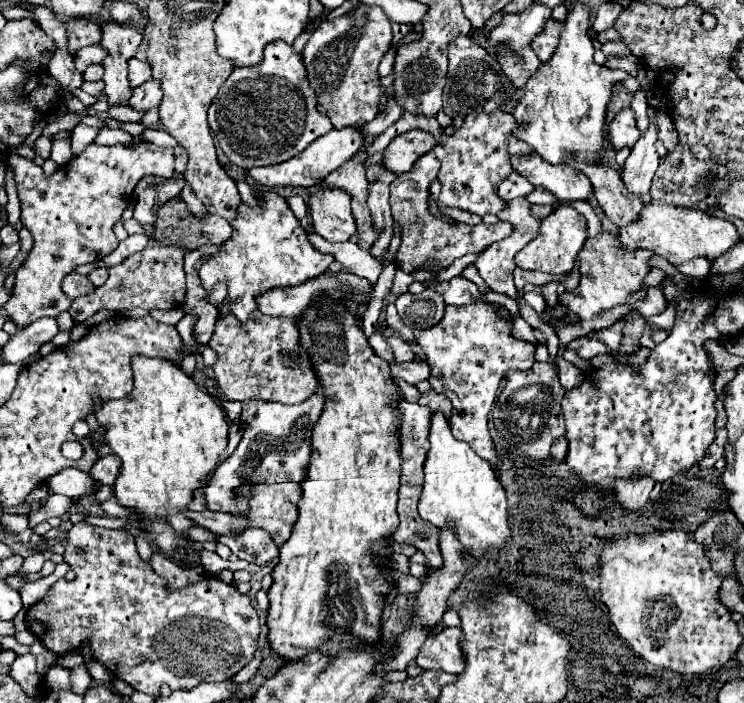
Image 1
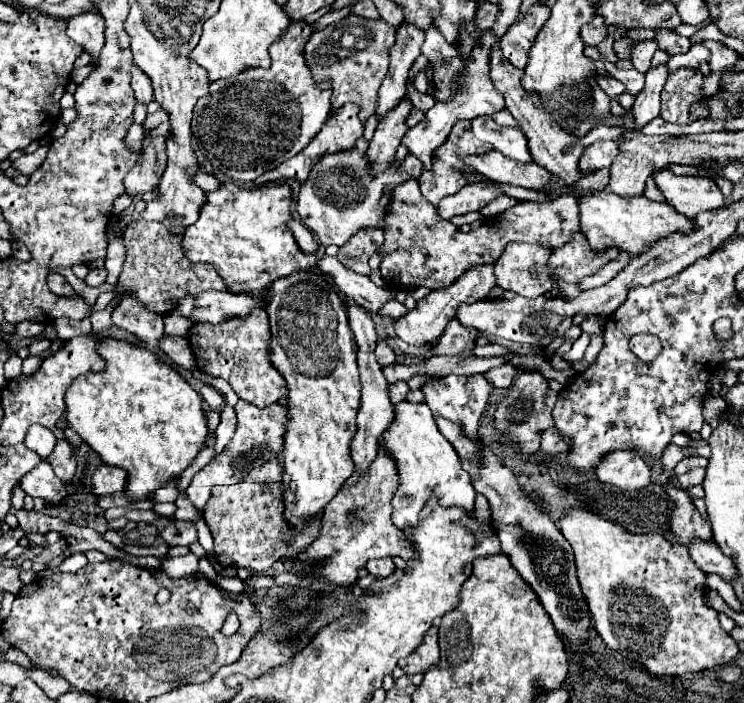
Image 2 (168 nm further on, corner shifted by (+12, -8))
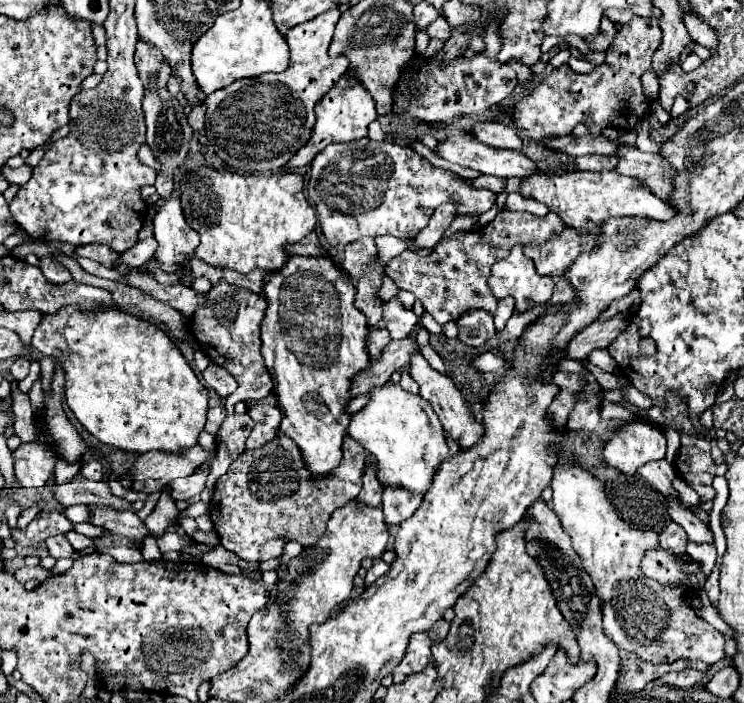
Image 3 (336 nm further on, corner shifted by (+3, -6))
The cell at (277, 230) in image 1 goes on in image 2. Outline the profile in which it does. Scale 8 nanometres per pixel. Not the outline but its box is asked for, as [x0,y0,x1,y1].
[184,182,316,292]

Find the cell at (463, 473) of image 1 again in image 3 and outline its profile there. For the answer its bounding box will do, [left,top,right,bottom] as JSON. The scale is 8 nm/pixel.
[347,382,449,494]

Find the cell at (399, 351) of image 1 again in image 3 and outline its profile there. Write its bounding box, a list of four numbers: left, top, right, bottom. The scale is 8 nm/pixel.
[365,328,389,358]

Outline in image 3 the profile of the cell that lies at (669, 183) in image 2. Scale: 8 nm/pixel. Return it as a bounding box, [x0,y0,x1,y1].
[615,144,673,200]

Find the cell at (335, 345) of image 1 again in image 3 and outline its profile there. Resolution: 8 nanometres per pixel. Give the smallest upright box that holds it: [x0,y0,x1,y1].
[261,256,369,476]

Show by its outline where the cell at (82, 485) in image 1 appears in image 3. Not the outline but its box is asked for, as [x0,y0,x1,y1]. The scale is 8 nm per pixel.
[13,442,57,486]

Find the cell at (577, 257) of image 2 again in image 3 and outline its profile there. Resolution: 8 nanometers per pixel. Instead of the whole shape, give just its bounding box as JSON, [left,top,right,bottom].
[533,226,595,278]

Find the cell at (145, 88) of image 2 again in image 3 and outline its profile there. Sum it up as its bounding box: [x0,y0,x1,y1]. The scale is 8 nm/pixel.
[135,40,163,80]

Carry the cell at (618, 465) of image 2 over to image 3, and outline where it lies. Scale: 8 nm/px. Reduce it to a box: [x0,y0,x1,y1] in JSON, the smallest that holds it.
[603,422,665,474]

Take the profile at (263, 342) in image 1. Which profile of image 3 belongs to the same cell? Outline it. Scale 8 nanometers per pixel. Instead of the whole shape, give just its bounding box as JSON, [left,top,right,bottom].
[189,278,273,414]

